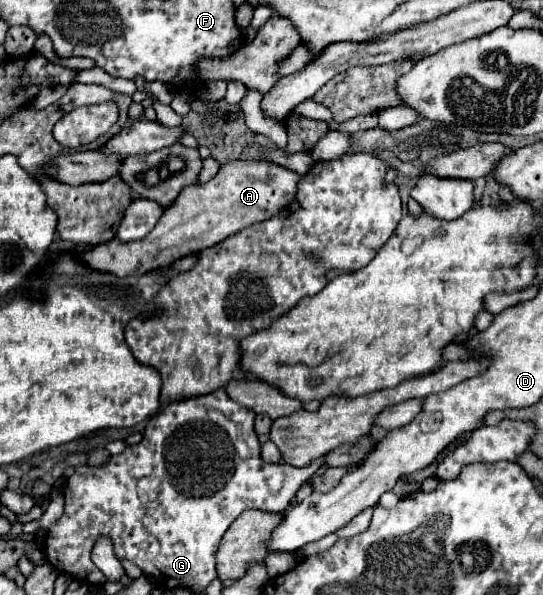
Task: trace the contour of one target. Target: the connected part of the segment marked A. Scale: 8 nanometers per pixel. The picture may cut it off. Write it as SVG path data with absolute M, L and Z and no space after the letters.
M234 160L224 164L210 182L192 184L184 188L178 200L168 210L164 210L154 230L142 240L124 244L114 238L84 252L72 250L72 254L84 266L90 266L98 272L114 274L118 278L126 278L132 274L148 274L150 270L166 268L184 256L210 248L246 226L264 222L266 218L270 220L296 198L298 180L300 176L296 172L272 162Z

